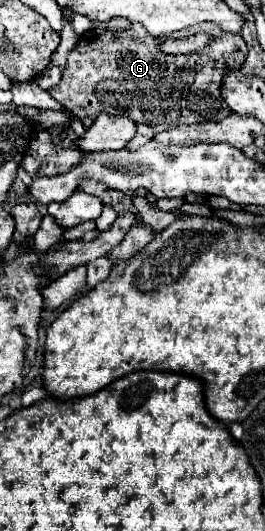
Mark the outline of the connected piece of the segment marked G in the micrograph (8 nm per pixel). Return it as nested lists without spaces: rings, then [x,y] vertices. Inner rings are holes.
[[[132,23],[124,31],[90,29],[70,51],[62,81],[50,89],[50,95],[80,119],[96,119],[100,113],[130,115],[130,119],[152,127],[156,133],[184,123],[224,119],[230,115],[230,109],[218,97],[218,87],[226,75],[224,65],[226,61],[242,65],[248,47],[240,35],[212,31],[210,37],[212,41],[200,51],[166,55],[158,51],[160,39],[146,35],[140,23]]]

